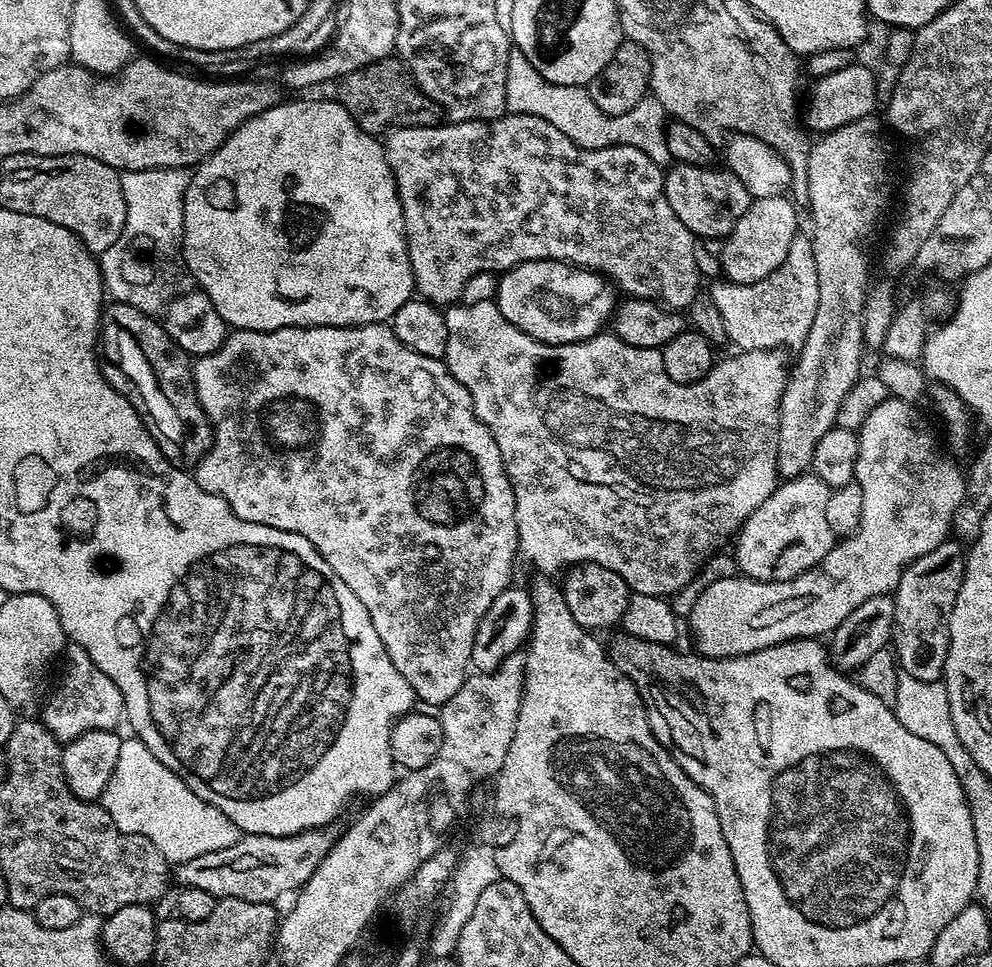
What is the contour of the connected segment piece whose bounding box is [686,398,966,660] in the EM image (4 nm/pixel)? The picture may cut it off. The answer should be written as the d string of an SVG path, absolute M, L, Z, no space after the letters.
M889 398L882 402L882 406L874 406L874 410L870 412L870 418L866 418L866 422L862 422L862 426L858 429L860 441L858 442L856 479L854 481L862 490L862 518L860 519L860 526L851 536L843 537L839 542L833 544L831 550L826 554L826 558L822 558L820 564L815 564L810 570L806 570L800 576L795 576L789 580L752 580L749 576L737 575L721 578L702 590L697 601L694 602L692 611L686 620L686 623L692 627L692 640L696 643L694 648L699 655L721 660L722 658L734 658L742 654L754 654L758 650L766 650L770 646L781 644L787 640L827 637L847 616L854 614L854 610L858 610L858 606L862 606L862 602L866 602L866 598L886 596L895 593L904 571L907 570L915 560L922 558L926 554L930 554L930 550L934 550L939 544L949 539L950 533L952 532L954 510L958 510L958 506L964 502L966 476L962 468L960 472L959 466L951 460L953 457L945 451L942 444L942 449L940 449L940 444L936 441L936 436L932 433L931 426L924 421L924 416L919 412L920 410L921 409L915 404L907 404L901 400Z

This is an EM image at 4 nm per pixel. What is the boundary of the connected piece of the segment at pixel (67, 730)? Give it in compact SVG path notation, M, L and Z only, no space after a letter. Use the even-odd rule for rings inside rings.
M69 643L62 656L65 664L60 685L53 690L52 697L44 704L42 723L46 730L50 730L56 740L67 742L90 730L115 729L116 723L124 716L124 699L118 686L114 686L114 682L110 682L110 678L106 678L106 674L102 674L102 670L98 670L94 662L90 662L90 654L86 654L82 646Z

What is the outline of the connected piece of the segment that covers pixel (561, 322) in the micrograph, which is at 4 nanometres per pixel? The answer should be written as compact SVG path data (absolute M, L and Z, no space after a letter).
M531 260L509 268L499 277L494 303L508 321L528 336L547 344L573 344L579 340L589 340L603 329L600 328L603 324L605 326L611 321L618 304L618 289L608 277L578 268L565 260Z

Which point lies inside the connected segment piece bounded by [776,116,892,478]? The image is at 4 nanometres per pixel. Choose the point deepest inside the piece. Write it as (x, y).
(848, 168)

